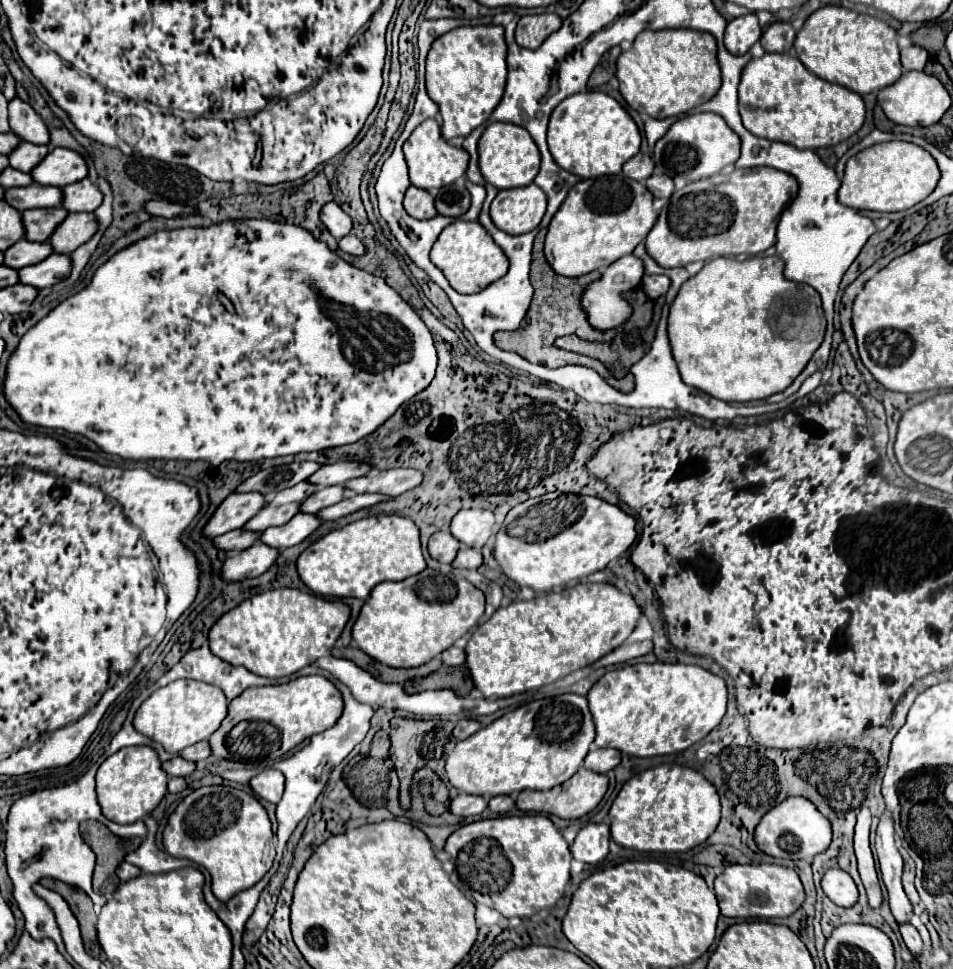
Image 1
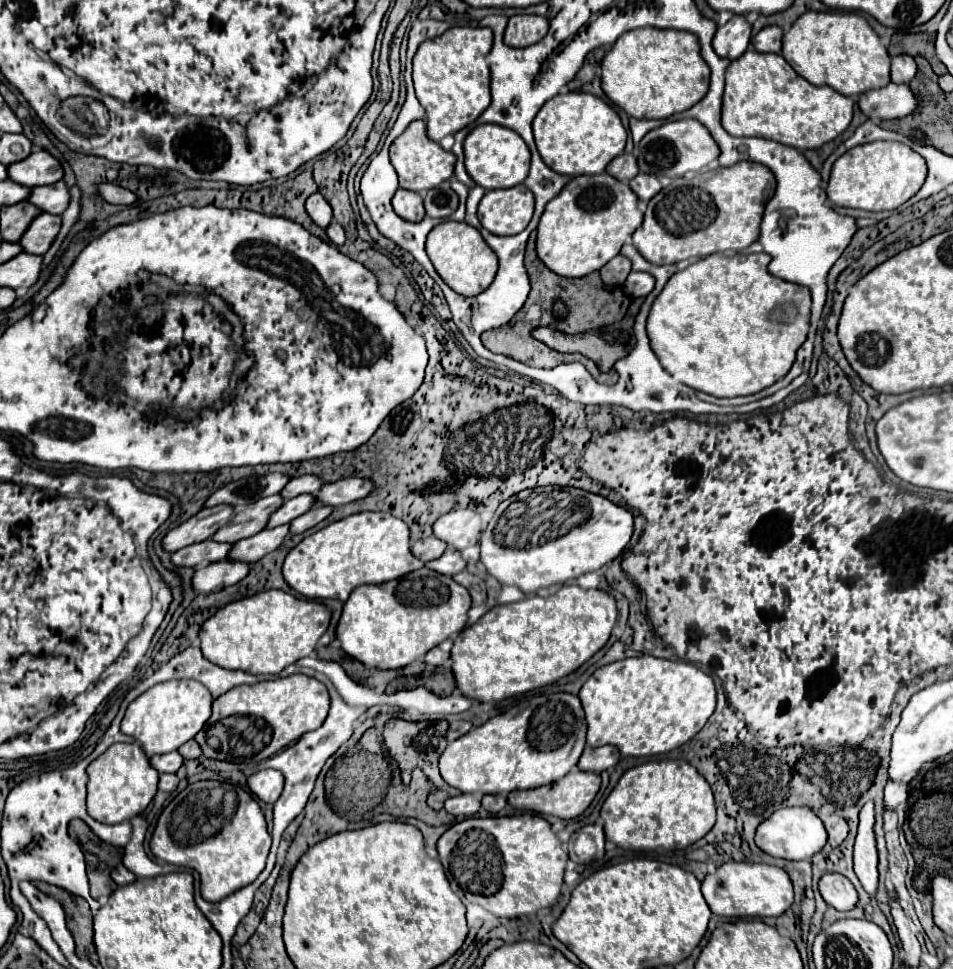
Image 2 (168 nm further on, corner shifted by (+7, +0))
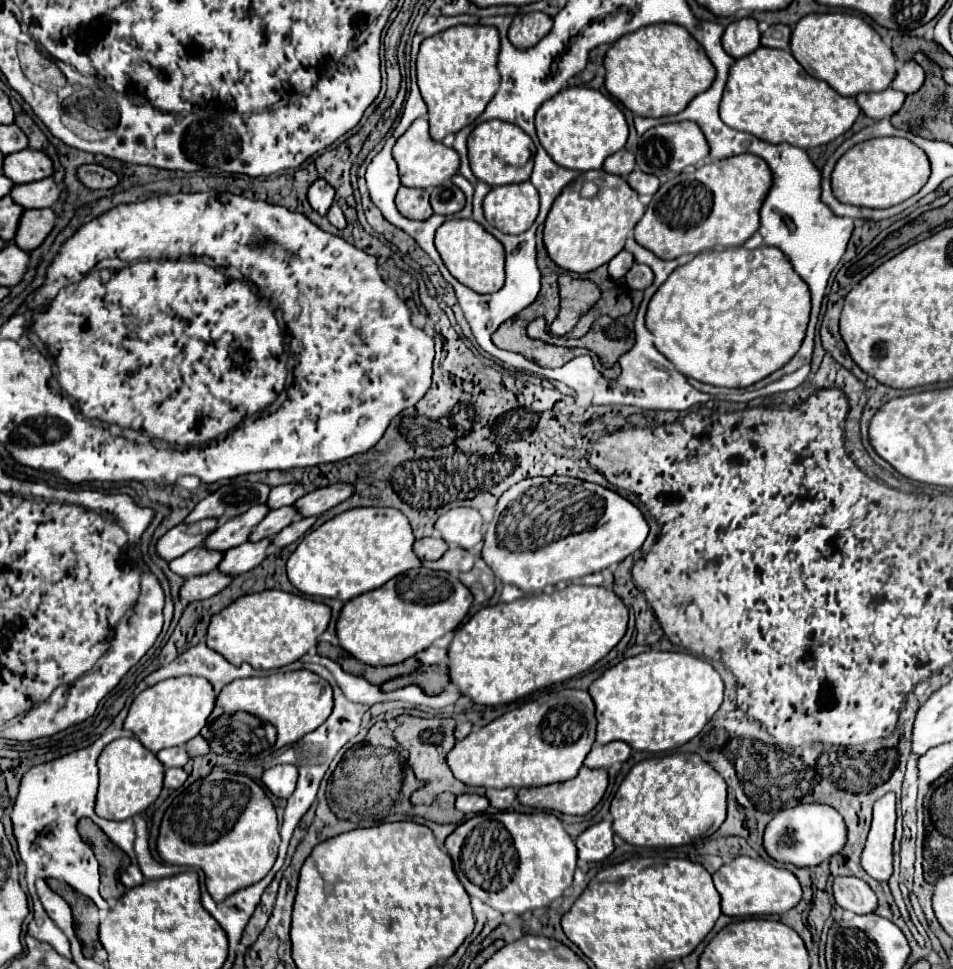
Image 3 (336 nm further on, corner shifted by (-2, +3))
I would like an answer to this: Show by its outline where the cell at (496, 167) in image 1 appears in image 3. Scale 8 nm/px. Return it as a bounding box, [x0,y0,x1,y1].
[467,121,535,187]

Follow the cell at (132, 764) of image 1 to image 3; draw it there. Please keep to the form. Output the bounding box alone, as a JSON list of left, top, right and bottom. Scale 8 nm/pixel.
[95,737,165,821]

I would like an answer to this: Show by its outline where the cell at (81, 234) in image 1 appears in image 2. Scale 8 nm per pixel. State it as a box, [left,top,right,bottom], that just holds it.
[20,212,62,256]

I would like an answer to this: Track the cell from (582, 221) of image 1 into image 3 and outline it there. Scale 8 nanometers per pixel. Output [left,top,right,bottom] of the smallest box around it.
[543,171,645,273]

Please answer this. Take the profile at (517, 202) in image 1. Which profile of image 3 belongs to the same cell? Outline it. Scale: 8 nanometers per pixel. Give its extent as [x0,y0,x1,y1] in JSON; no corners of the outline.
[483,181,539,233]

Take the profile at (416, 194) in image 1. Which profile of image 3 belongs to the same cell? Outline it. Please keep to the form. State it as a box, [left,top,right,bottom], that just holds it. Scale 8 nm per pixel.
[395,187,433,219]

